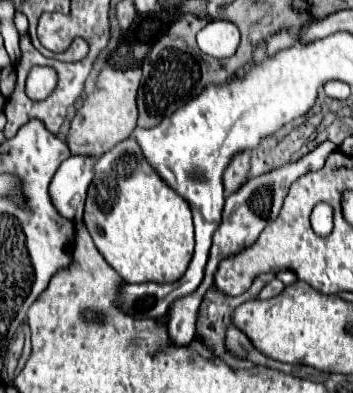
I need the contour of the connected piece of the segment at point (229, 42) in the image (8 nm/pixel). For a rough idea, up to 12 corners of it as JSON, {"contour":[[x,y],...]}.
{"contour":[[211,20],[197,44],[213,58],[229,58],[239,46],[239,28]]}

